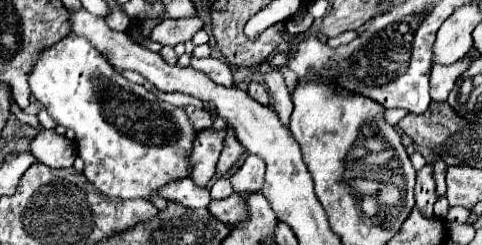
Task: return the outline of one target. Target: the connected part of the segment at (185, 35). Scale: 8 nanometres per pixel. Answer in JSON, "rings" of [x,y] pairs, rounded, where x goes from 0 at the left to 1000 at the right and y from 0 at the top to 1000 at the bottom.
{"rings":[[[342,73],[334,82],[309,139],[309,163],[313,171],[330,171],[330,180],[351,180],[351,188],[363,188],[371,171],[388,171],[400,155],[400,139],[409,122],[421,114],[421,90],[413,73],[384,73],[384,82],[355,82],[355,73]]]}

